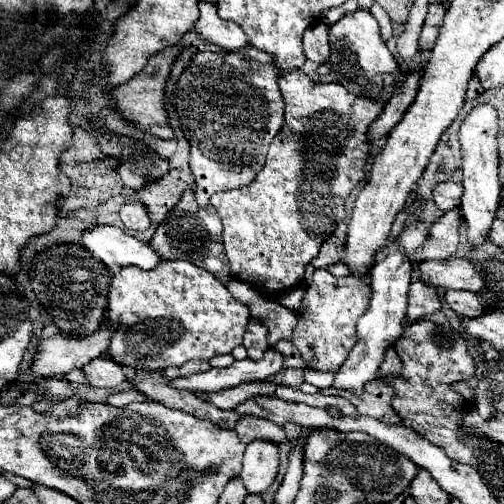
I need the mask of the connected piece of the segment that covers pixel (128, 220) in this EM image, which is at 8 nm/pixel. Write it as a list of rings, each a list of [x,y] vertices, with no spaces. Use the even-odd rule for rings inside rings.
[[[139,201],[125,203],[121,207],[121,221],[127,229],[133,229],[133,231],[145,231],[149,227],[149,215]]]

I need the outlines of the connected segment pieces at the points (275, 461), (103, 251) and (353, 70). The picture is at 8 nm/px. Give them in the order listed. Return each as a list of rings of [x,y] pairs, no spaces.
[[[253,441],[247,445],[241,481],[251,495],[261,495],[275,481],[279,471],[279,451],[277,445],[269,441]]]
[[[91,227],[83,233],[83,245],[95,255],[97,261],[113,269],[133,265],[149,271],[163,261],[149,243],[127,235],[119,227]]]
[[[357,11],[357,13],[347,13],[341,17],[337,23],[329,27],[329,45],[331,45],[331,69],[337,75],[337,81],[347,87],[349,93],[363,95],[369,99],[379,99],[381,95],[381,75],[391,73],[395,75],[395,89],[403,83],[405,73],[399,71],[397,61],[385,47],[379,25],[375,17],[369,11]]]

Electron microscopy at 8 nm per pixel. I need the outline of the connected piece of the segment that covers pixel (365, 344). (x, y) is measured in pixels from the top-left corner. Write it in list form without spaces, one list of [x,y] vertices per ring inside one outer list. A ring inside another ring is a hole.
[[[397,245],[391,247],[389,255],[375,263],[371,271],[371,303],[369,309],[363,313],[363,317],[357,321],[357,335],[359,341],[351,349],[351,355],[341,365],[341,369],[335,375],[333,387],[335,389],[347,389],[355,395],[361,395],[363,385],[377,379],[379,365],[383,363],[385,349],[395,343],[395,339],[403,331],[403,319],[405,319],[405,307],[407,307],[407,291],[411,285],[411,265],[409,259],[399,251]]]

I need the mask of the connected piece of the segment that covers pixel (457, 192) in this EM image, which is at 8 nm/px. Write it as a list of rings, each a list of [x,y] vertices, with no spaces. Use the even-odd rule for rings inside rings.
[[[441,181],[433,189],[433,201],[441,211],[451,211],[459,207],[463,195],[463,185],[455,181]]]

